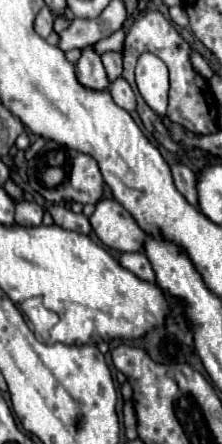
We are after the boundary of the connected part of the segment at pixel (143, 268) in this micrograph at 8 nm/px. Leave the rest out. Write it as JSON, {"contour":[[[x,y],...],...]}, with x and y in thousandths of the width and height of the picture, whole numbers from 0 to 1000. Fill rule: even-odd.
{"contour":[[[550,570],[541,597],[568,601],[577,610],[595,610],[613,624],[631,624],[649,633],[676,633],[676,637],[703,633],[694,606],[685,606],[685,597],[676,597],[676,588],[649,570]]]}

